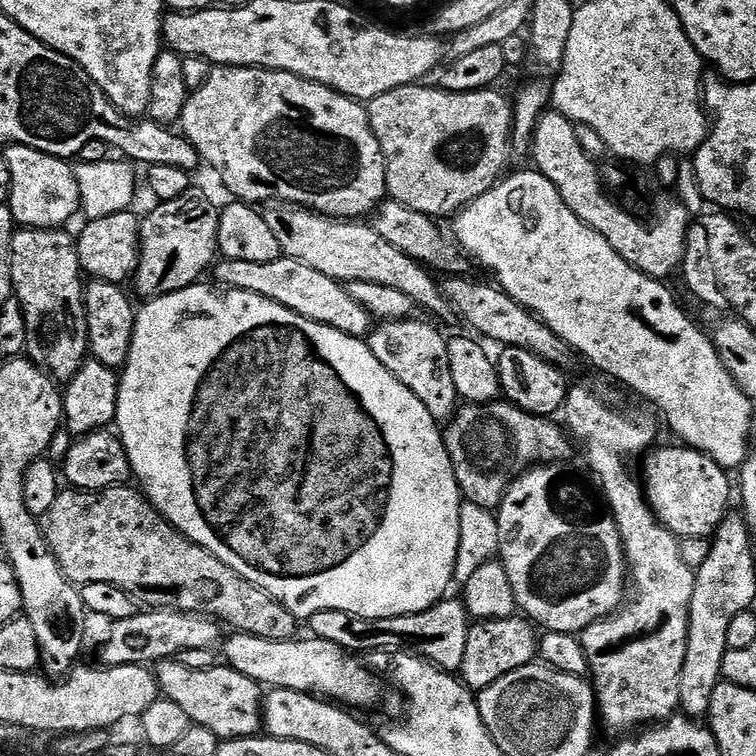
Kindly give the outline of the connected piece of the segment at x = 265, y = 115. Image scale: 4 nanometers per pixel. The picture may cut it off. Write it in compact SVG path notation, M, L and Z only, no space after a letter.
M213 67L206 86L202 86L197 92L189 95L184 113L178 121L182 129L182 135L187 138L199 150L200 159L205 165L213 164L218 171L224 172L224 184L233 188L236 192L252 192L246 196L247 203L253 206L264 206L269 202L281 204L295 204L311 208L325 216L335 216L342 220L360 220L369 212L375 213L379 209L386 196L388 183L386 182L386 166L384 155L378 146L378 138L368 121L368 109L359 100L351 100L349 96L343 96L333 88L327 88L325 84L319 84L313 80L304 80L301 76L295 76L289 72L270 72L267 68L226 68Z

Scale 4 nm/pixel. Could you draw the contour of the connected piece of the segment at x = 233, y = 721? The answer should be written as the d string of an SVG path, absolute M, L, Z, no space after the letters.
M175 659L157 663L154 673L159 684L159 691L170 702L178 702L178 706L182 706L182 710L186 710L186 714L192 720L195 727L210 730L221 741L254 736L261 731L262 688L255 680L246 678L246 674L238 674L238 670L227 666L194 670L193 668L182 666Z

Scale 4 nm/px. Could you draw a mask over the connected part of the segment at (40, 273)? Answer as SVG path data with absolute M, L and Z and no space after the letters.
M20 228L12 235L9 254L12 261L14 300L15 303L20 303L18 312L25 318L27 359L33 364L39 364L53 380L67 382L74 374L78 374L78 370L90 356L85 304L86 280L82 275L73 233L59 228Z

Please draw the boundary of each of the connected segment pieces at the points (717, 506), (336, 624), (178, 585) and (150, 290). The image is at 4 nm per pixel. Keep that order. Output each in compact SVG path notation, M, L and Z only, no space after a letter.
M687 446L675 447L657 447L647 453L648 461L644 464L642 475L647 502L657 520L676 537L715 537L721 522L729 515L728 503L734 500L733 481L731 484L729 473L704 453L695 452Z
M445 598L418 614L381 620L351 616L338 610L322 610L311 617L310 624L316 631L313 633L319 639L334 642L349 654L380 652L383 648L400 648L396 650L431 660L437 668L455 673L462 666L462 654L466 654L470 617L459 599Z
M110 487L97 492L60 490L53 506L42 517L46 546L71 584L83 586L90 582L110 582L110 586L126 590L141 605L169 612L194 612L258 638L290 640L297 635L298 618L286 610L286 606L279 604L269 592L254 586L254 582L242 578L242 574L230 570L230 566L210 554L210 550L182 535L156 511L143 491L128 487Z
M179 196L173 200L166 200L155 205L157 208L140 220L140 260L136 263L134 285L144 298L165 296L183 288L189 288L197 283L204 271L213 267L218 256L216 235L220 221L220 208L212 205L204 196Z

